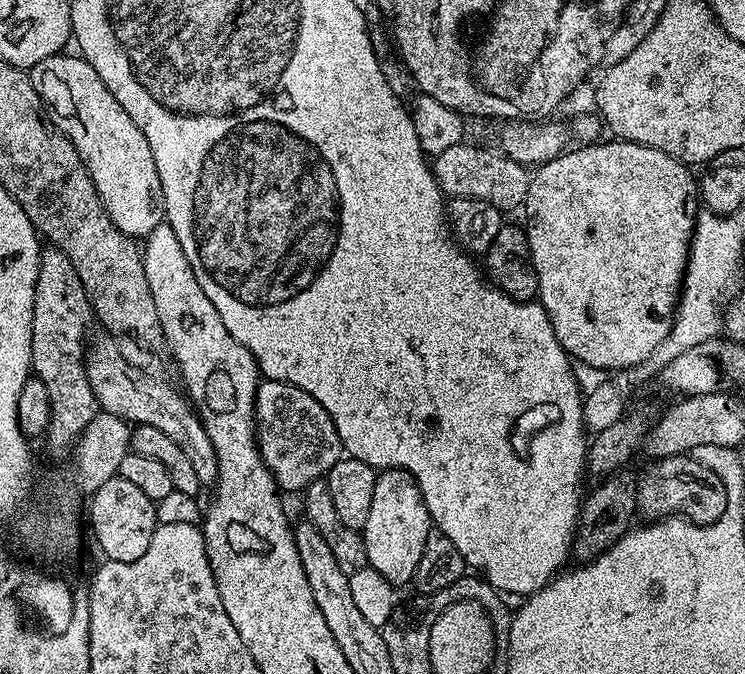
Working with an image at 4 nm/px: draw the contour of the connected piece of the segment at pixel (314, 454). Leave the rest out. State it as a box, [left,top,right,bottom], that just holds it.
[256,379,342,493]

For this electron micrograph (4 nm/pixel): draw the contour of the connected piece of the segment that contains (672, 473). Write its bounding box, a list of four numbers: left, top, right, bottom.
[636,454,726,524]

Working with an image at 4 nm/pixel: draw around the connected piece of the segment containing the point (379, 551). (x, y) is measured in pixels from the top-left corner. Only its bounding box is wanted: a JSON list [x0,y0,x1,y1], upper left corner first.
[362,468,434,586]

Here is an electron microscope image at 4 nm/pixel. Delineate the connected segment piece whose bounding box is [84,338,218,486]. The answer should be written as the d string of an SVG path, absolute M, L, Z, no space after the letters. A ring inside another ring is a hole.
M112 338L107 339L96 341L93 339L84 362L86 378L90 382L90 390L94 390L97 405L103 411L127 420L129 425L154 426L154 430L162 430L166 438L174 438L174 442L178 442L178 447L184 451L186 458L194 462L194 471L198 474L201 486L215 485L218 474L216 451L210 442L210 434L206 434L188 398L170 381L163 380L152 372L143 372L142 369L135 368L120 353L120 348L116 345L119 343Z

